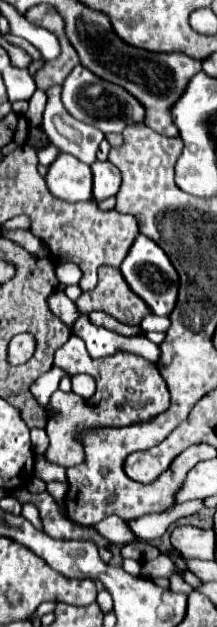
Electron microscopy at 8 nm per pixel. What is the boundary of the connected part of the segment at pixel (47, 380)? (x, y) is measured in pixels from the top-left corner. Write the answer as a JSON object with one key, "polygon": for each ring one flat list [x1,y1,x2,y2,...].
{"polygon":[[53,366,47,374,43,374,33,386,31,386,31,392,33,392,33,396,37,398,37,402,41,402,41,404,45,404,49,410,51,410,51,406,49,406,49,398,51,398,51,394,59,388,59,382,61,382,61,378,65,378,65,370,63,368,59,368,59,366]]}

